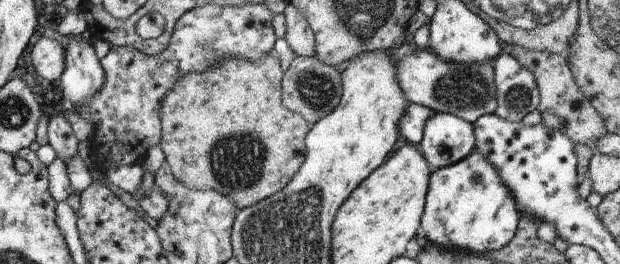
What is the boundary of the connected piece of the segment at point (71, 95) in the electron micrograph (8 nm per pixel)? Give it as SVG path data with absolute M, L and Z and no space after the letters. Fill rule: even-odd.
M69 40L65 45L65 70L61 74L61 92L71 104L81 106L103 88L105 71L95 55L93 42Z

